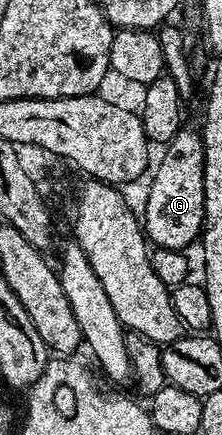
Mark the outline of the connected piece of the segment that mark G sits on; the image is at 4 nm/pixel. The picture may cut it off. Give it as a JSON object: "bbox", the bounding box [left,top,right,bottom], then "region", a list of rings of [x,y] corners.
{"bbox":[142,126,204,250],"region":[[[181,126],[174,139],[165,144],[165,149],[156,171],[151,174],[150,199],[146,199],[146,207],[142,214],[142,228],[147,240],[153,246],[187,250],[192,240],[201,236],[204,227],[204,141],[203,134],[196,128]]]}

